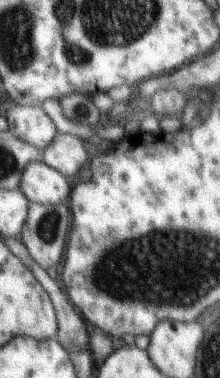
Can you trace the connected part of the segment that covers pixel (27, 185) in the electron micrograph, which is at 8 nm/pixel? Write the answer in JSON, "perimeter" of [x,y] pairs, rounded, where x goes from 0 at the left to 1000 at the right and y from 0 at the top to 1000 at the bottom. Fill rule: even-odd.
{"perimeter":[[[195,423],[118,434],[86,500],[132,534],[209,545],[305,534],[327,503],[300,468]]]}

